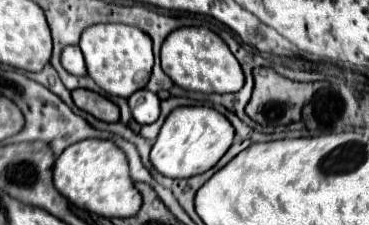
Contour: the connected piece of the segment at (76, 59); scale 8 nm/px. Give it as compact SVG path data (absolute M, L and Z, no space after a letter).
M66 46L62 50L62 66L74 74L74 76L86 76L86 64L84 64L84 56L80 52L78 46Z

